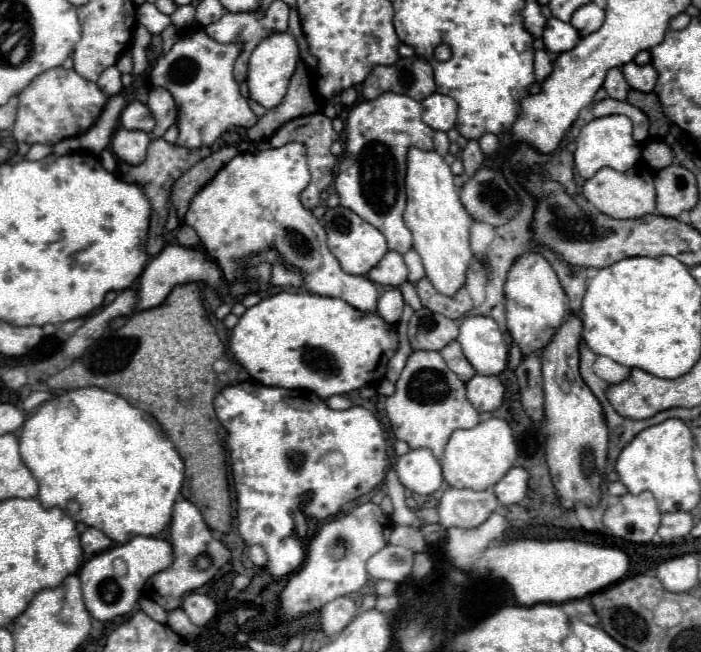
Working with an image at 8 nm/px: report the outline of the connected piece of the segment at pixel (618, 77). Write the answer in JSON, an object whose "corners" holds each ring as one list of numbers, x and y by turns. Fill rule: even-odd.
{"corners":[[611,68,607,72,607,78,605,78,605,84,603,88,607,90,607,94,615,100,625,100,627,98,627,92,629,92,629,84,625,82,623,74,621,74,621,68]]}

